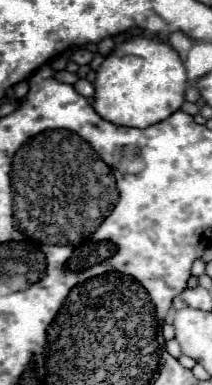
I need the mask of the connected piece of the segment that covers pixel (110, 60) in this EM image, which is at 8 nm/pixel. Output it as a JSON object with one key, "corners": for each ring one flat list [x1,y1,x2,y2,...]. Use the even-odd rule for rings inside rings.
{"corners":[[137,36,103,60,95,78,95,112,117,126,147,128,169,118,185,102,187,74,179,54,155,38]]}

